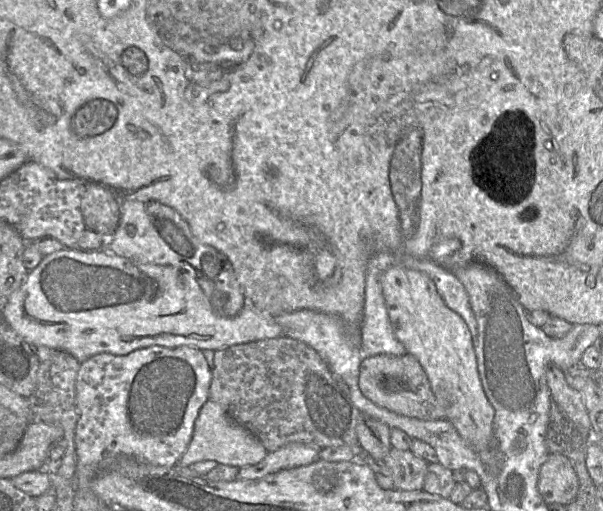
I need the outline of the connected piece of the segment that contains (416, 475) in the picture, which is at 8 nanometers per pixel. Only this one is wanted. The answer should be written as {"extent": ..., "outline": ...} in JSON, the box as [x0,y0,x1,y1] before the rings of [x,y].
{"extent":[383,448,428,491],"outline":[[[391,448],[383,459],[390,469],[395,489],[402,491],[422,490],[428,470],[428,462],[411,450]]]}

